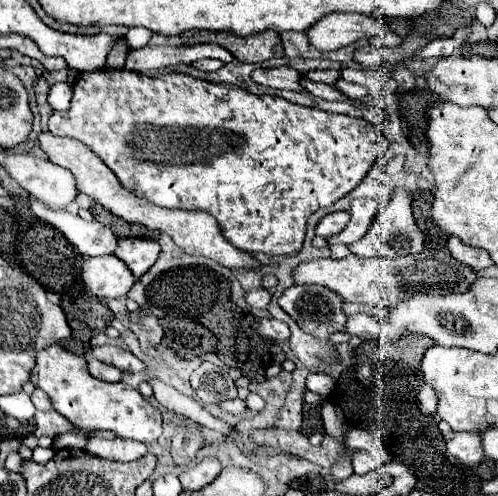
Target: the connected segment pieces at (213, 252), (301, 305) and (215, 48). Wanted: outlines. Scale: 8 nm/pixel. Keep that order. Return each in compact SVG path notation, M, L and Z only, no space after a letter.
M42 132L38 140L40 140L42 150L48 154L48 158L54 164L72 172L80 192L94 198L98 204L102 204L106 210L110 210L118 218L122 218L126 222L140 222L150 230L166 232L186 254L206 256L206 258L210 258L210 260L214 260L226 268L236 268L236 270L244 270L244 268L256 268L258 270L260 268L258 262L250 254L240 252L238 248L234 248L226 240L222 240L222 234L218 232L218 222L210 214L188 212L188 210L168 210L168 208L154 206L144 198L134 196L130 190L122 188L122 184L118 182L114 172L86 144L82 144L74 138L64 138L64 136L54 136L50 132Z
M294 284L290 286L280 298L278 298L278 304L284 312L288 312L296 324L316 336L316 338L330 338L334 332L342 332L346 330L346 314L342 310L342 304L344 304L344 298L338 296L336 292L324 288L324 286L318 286L318 284Z
M194 44L194 46L144 46L130 50L126 58L126 68L134 72L146 72L154 68L164 68L180 62L194 62L200 58L216 58L224 64L232 62L234 56L218 44Z

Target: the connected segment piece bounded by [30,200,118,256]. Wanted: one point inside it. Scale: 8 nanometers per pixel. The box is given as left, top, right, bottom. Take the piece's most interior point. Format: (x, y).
(91, 238)

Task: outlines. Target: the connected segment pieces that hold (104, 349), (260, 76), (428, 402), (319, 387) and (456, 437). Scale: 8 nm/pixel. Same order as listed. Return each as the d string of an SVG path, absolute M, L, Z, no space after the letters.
M96 346L96 348L92 348L92 354L98 360L120 368L122 372L142 372L144 370L142 360L138 360L132 352L128 352L120 346Z
M288 66L282 68L256 68L252 72L252 80L264 86L272 88L284 88L284 90L296 90L296 92L306 92L300 86L300 74Z
M422 386L420 392L418 392L418 402L420 402L420 410L428 416L434 416L436 414L436 393L430 386Z
M324 372L308 374L306 386L308 386L312 392L322 394L324 398L328 398L328 394L330 394L330 392L332 392L332 388L334 388L334 380L332 380L332 376L328 376L328 374L324 374Z
M454 432L452 438L446 442L448 452L456 456L464 466L474 466L482 460L482 438L474 432Z

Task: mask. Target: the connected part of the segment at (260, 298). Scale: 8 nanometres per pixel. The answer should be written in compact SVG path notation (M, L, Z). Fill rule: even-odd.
M256 288L256 290L250 290L244 294L246 302L252 306L252 308L262 308L266 310L268 302L270 302L270 292L266 288Z

